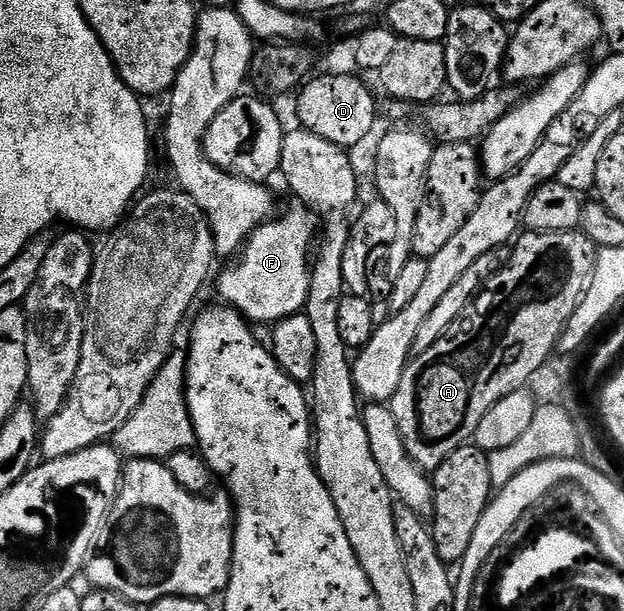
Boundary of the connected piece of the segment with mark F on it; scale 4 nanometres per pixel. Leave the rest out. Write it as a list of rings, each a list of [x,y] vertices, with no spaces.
[[[302,210],[299,211],[291,211],[288,215],[281,216],[280,219],[272,217],[257,227],[252,235],[248,235],[247,241],[238,252],[237,258],[231,261],[236,261],[236,263],[229,264],[219,275],[219,295],[223,298],[220,300],[226,306],[234,307],[244,319],[252,324],[274,325],[281,322],[285,317],[300,314],[306,308],[313,255],[312,216]]]

